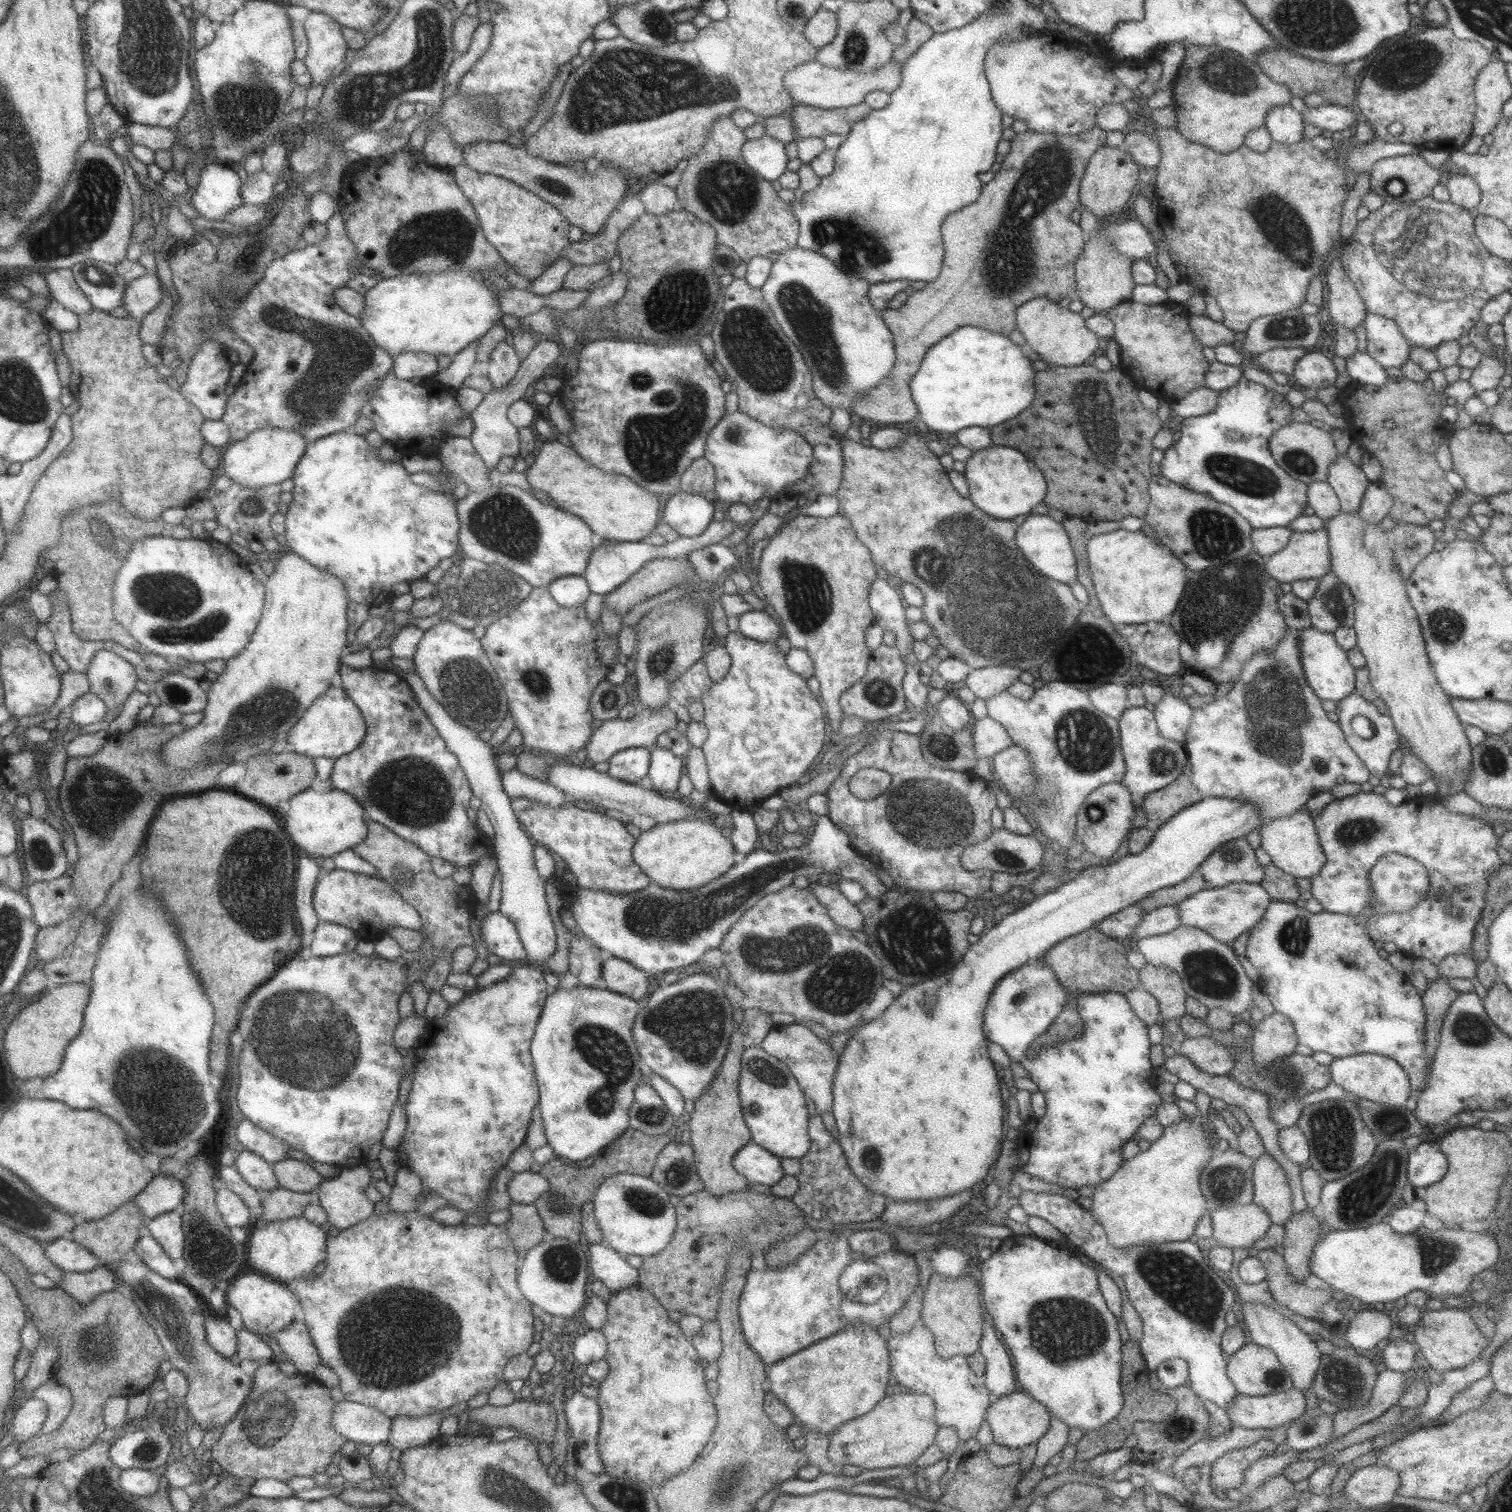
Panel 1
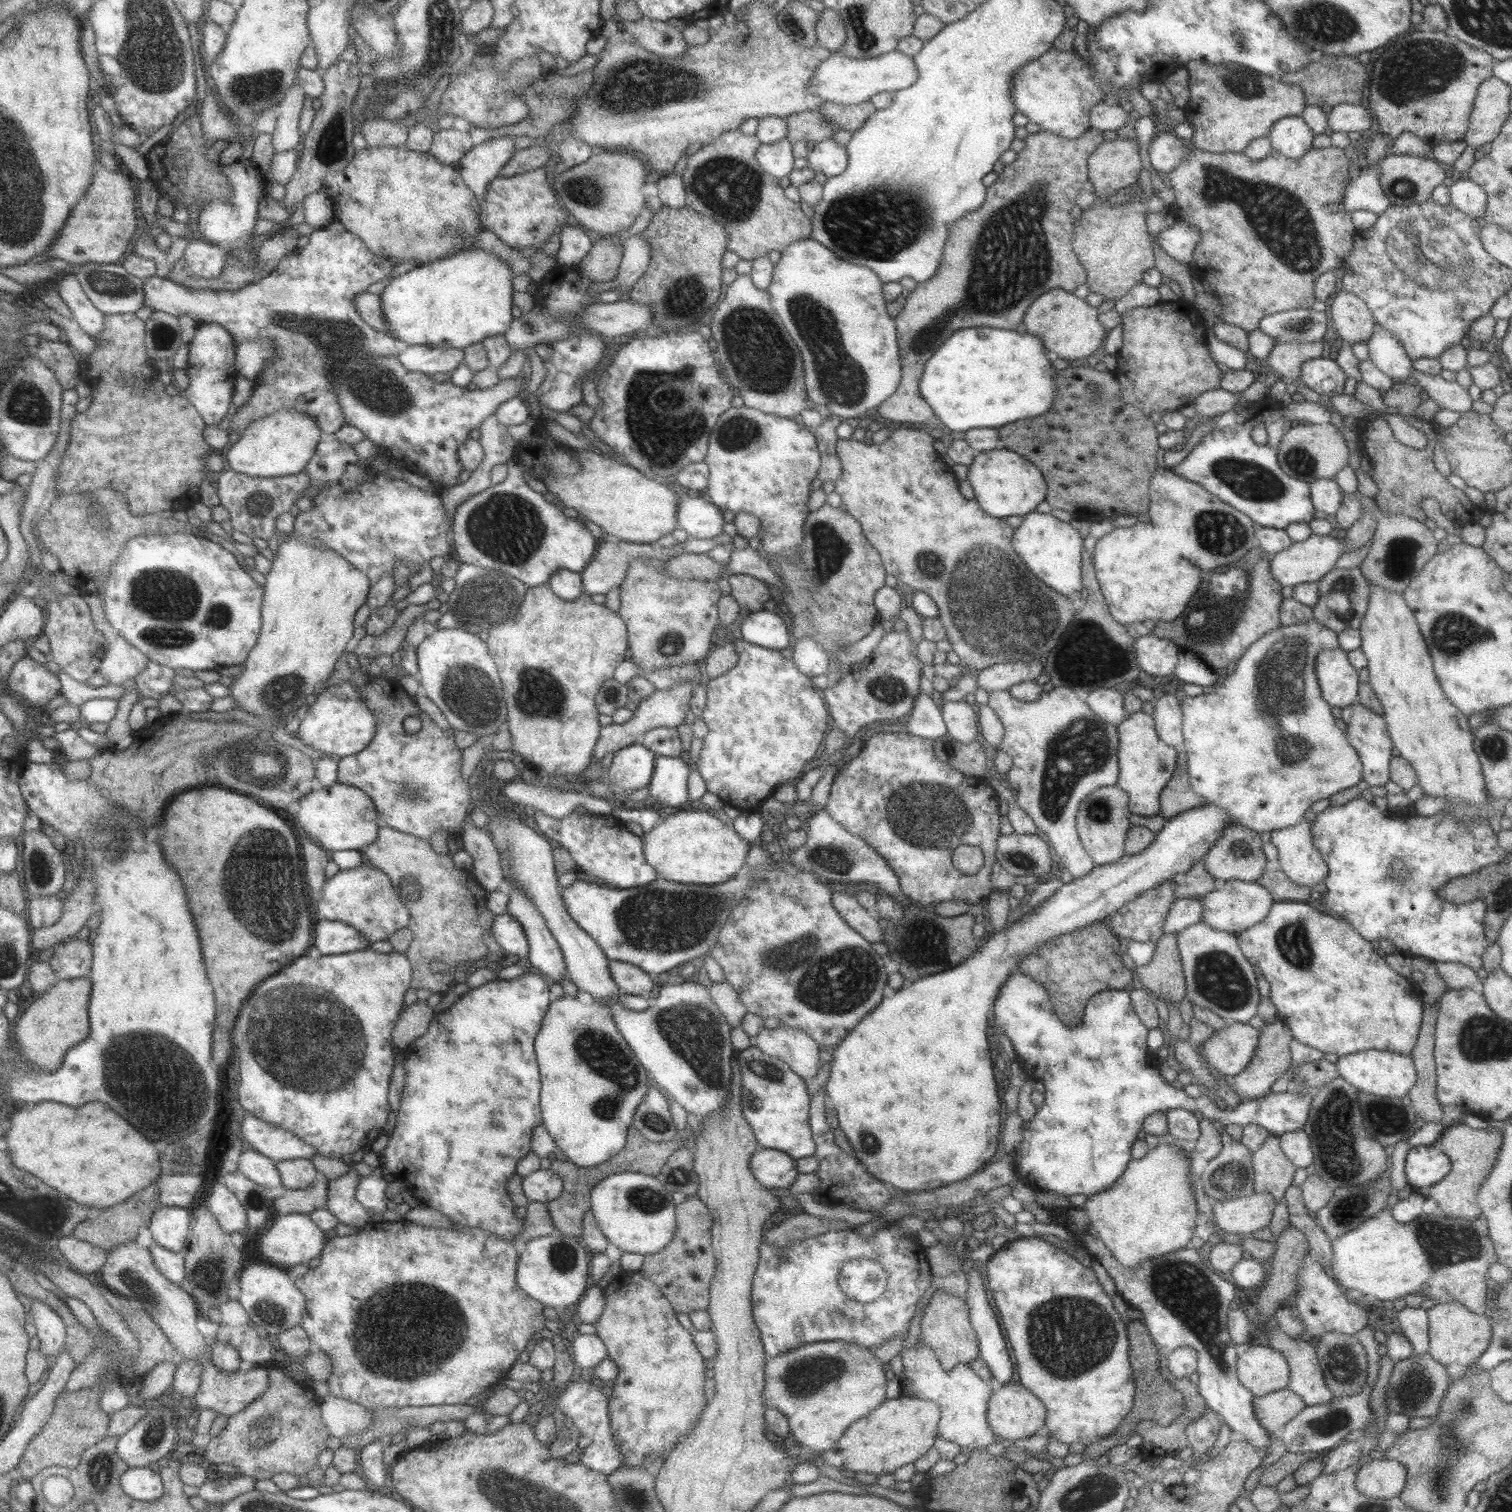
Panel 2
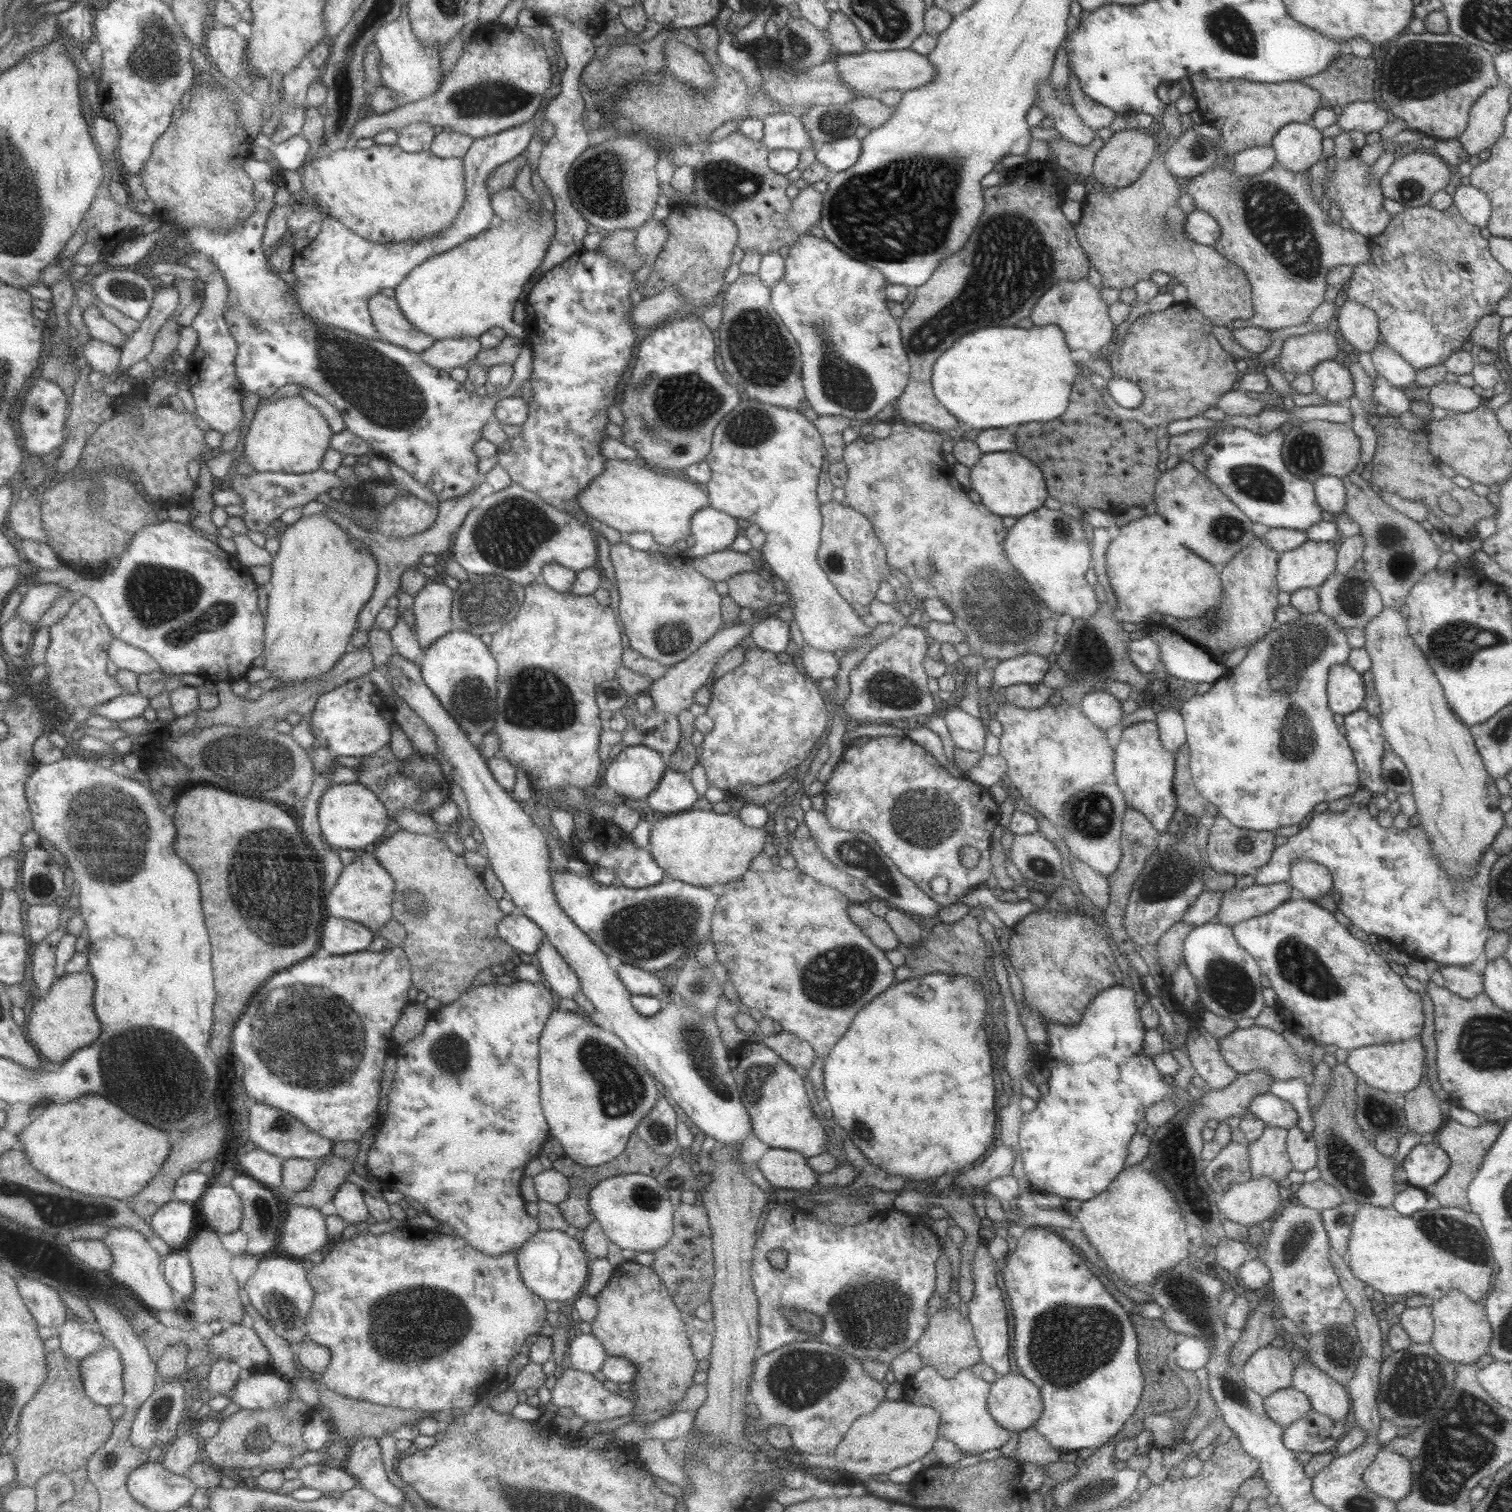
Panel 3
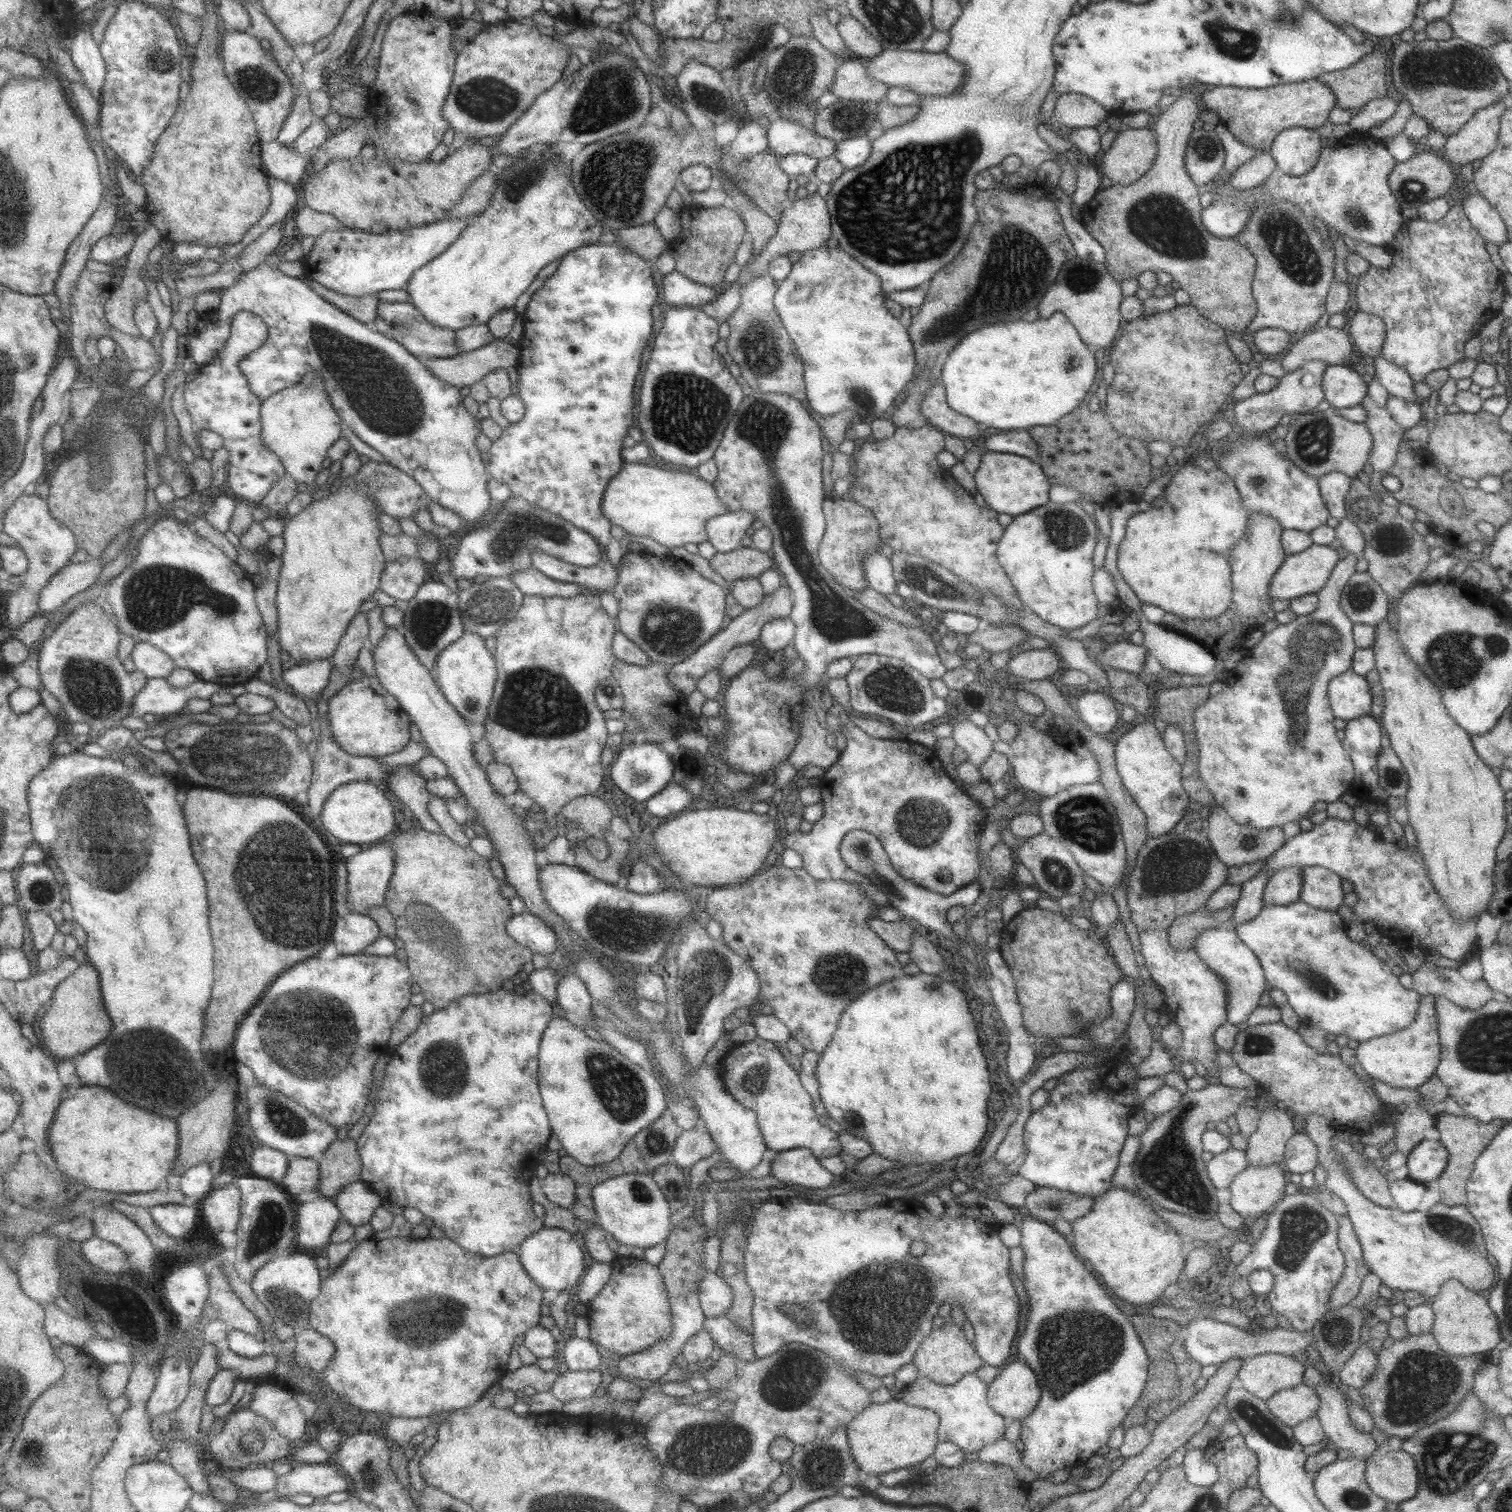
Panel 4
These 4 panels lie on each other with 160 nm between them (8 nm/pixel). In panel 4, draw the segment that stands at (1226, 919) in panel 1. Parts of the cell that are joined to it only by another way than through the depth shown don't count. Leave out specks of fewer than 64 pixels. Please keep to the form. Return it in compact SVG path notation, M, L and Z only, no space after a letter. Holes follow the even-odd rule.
M1289 866L1274 872L1263 889L1263 903L1266 906L1284 906L1300 900L1303 881L1301 868L1302 866Z

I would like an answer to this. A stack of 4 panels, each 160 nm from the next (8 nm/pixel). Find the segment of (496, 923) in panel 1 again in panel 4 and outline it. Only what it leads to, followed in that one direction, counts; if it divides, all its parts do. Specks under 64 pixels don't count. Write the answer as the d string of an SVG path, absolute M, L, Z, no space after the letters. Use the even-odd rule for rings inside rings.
M528 912L513 916L507 922L507 933L533 953L546 956L556 950L559 942L554 929L545 920Z

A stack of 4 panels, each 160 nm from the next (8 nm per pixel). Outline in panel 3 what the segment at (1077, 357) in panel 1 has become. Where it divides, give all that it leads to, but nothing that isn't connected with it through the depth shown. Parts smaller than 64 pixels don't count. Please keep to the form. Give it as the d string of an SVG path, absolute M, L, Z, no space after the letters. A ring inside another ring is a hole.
M1088 277L1080 281L1060 281L1048 289L1032 309L1032 322L1036 326L1055 324L1060 327L1070 351L1080 349L1094 354L1102 351L1114 336L1115 324L1110 320L1108 305L1102 300L1100 288L1092 286Z

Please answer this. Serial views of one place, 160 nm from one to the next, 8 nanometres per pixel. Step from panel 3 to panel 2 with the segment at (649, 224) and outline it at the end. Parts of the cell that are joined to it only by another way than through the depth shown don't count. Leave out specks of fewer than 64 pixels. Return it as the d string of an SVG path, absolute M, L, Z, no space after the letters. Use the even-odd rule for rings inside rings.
M642 234L628 238L624 242L623 248L621 272L616 274L614 280L620 285L620 288L617 288L618 292L626 296L648 270L648 265L652 260L652 249Z

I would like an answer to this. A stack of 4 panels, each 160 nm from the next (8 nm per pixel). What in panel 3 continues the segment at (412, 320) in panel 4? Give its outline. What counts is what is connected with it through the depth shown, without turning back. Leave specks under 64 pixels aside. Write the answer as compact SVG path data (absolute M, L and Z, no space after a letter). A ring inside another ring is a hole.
M379 293L371 300L371 313L383 340L420 354L430 350L438 340L416 328L403 313L397 297Z

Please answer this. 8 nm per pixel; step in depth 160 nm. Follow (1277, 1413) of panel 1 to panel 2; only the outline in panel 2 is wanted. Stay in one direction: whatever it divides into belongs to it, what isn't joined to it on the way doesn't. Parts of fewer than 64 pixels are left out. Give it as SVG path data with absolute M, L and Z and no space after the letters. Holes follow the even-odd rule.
M1289 1388L1255 1397L1252 1401L1256 1420L1271 1434L1279 1433L1306 1406L1303 1398Z

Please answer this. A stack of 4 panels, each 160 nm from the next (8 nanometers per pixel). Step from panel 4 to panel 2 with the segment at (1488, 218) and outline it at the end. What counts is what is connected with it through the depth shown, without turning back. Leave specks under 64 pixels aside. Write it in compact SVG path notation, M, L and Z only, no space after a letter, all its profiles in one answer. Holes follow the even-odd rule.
M1458 179L1449 186L1451 203L1472 218L1485 217L1487 210L1486 191L1473 180Z

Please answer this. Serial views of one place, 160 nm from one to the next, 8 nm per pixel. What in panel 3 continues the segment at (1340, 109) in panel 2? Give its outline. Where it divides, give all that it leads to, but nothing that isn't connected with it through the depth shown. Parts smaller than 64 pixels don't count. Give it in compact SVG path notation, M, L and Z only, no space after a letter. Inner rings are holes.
M1374 100L1348 103L1337 118L1337 125L1349 133L1352 130L1360 130L1366 134L1376 132L1382 130L1387 122L1388 112L1374 103Z

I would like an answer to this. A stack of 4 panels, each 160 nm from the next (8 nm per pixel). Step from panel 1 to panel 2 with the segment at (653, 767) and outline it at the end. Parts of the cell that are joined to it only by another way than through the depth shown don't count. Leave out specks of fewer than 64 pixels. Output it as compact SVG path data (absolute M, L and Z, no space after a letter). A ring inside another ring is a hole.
M657 756L649 784L650 796L666 806L690 802L687 784L692 768L685 756Z

